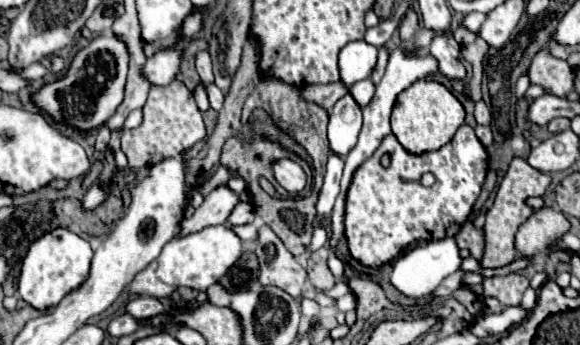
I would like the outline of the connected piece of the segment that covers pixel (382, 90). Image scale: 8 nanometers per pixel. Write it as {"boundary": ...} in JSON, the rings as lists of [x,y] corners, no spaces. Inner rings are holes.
{"boundary":[[[396,47],[392,53],[390,53],[390,59],[388,59],[388,67],[386,67],[386,73],[382,77],[382,81],[378,83],[376,87],[376,93],[372,97],[372,101],[362,109],[364,113],[364,123],[362,123],[362,129],[360,129],[360,137],[358,137],[358,143],[356,147],[348,153],[348,157],[344,157],[346,165],[344,165],[344,175],[342,175],[342,191],[336,199],[336,205],[334,205],[334,211],[332,211],[332,237],[330,237],[330,245],[336,247],[338,239],[344,235],[344,201],[346,201],[346,191],[348,191],[348,185],[352,181],[352,175],[354,171],[378,149],[380,141],[390,133],[390,113],[392,113],[392,107],[398,99],[398,95],[402,91],[406,91],[412,83],[424,79],[424,81],[430,81],[434,79],[434,75],[438,73],[438,61],[432,57],[430,51],[420,51],[420,53],[408,53],[408,49],[404,47]]]}

